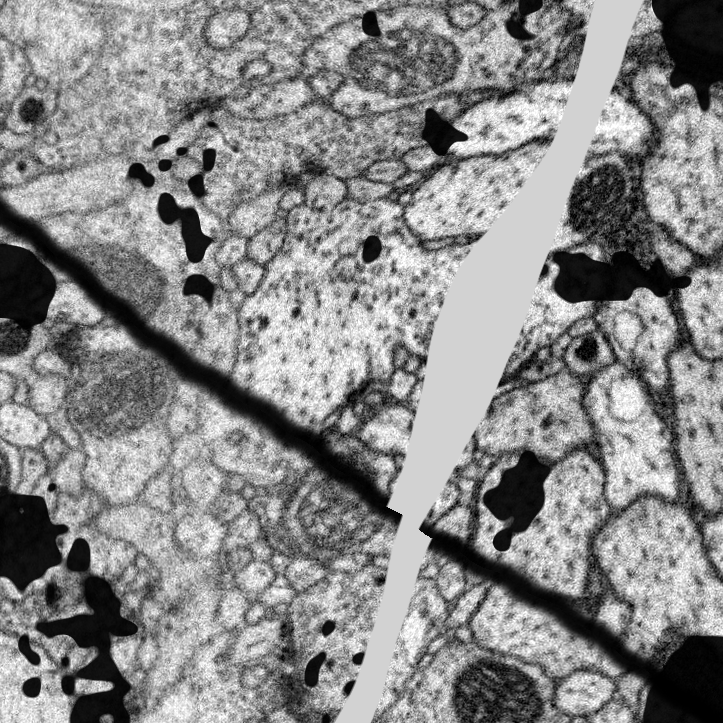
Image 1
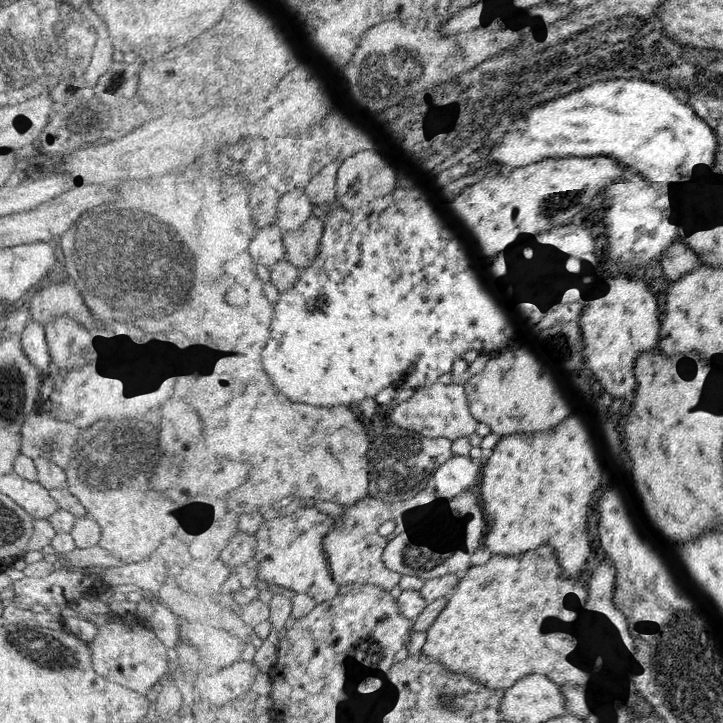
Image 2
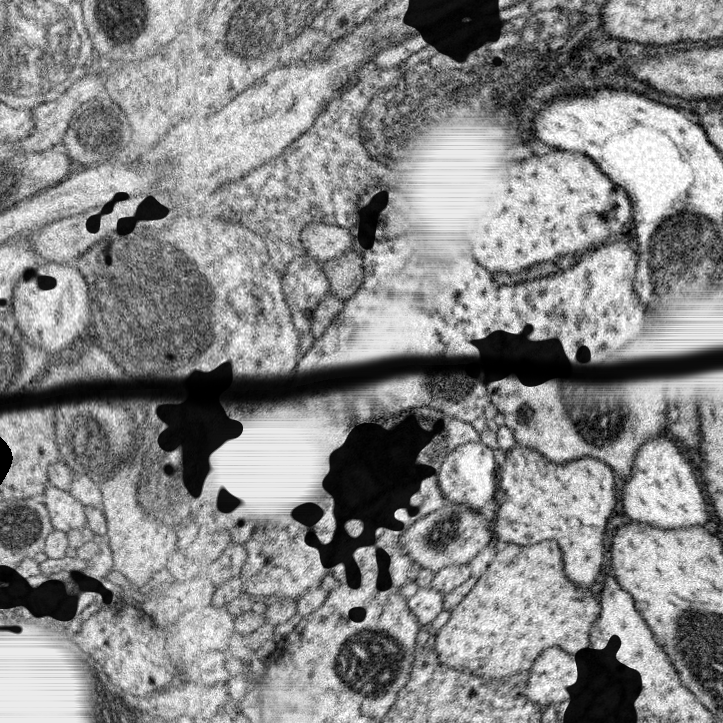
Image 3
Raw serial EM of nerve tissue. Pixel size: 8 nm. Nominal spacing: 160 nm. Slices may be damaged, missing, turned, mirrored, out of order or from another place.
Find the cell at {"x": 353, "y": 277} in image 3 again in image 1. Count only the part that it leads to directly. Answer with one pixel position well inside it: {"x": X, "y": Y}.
{"x": 263, "y": 248}

